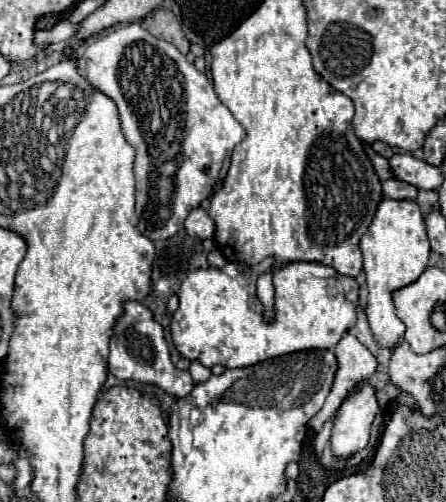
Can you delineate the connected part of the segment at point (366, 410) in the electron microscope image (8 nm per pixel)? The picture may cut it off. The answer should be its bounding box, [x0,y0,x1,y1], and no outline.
[331,382,379,460]

